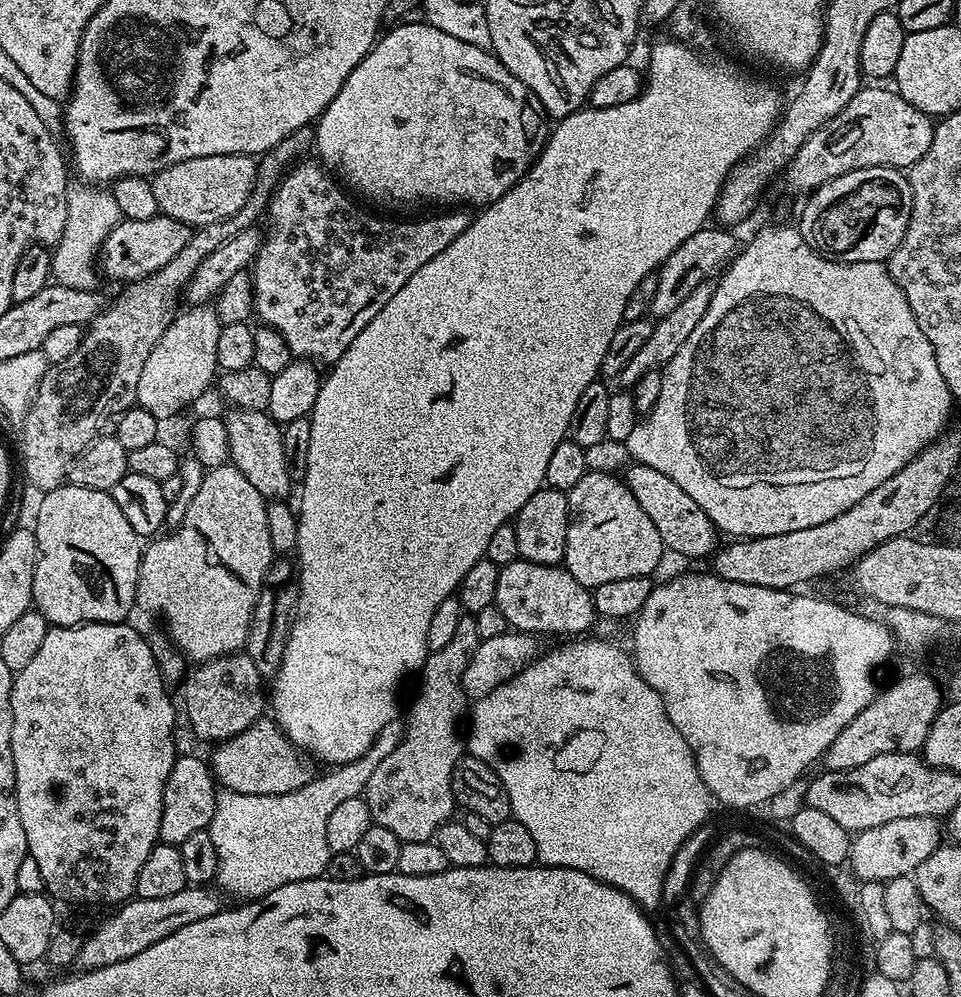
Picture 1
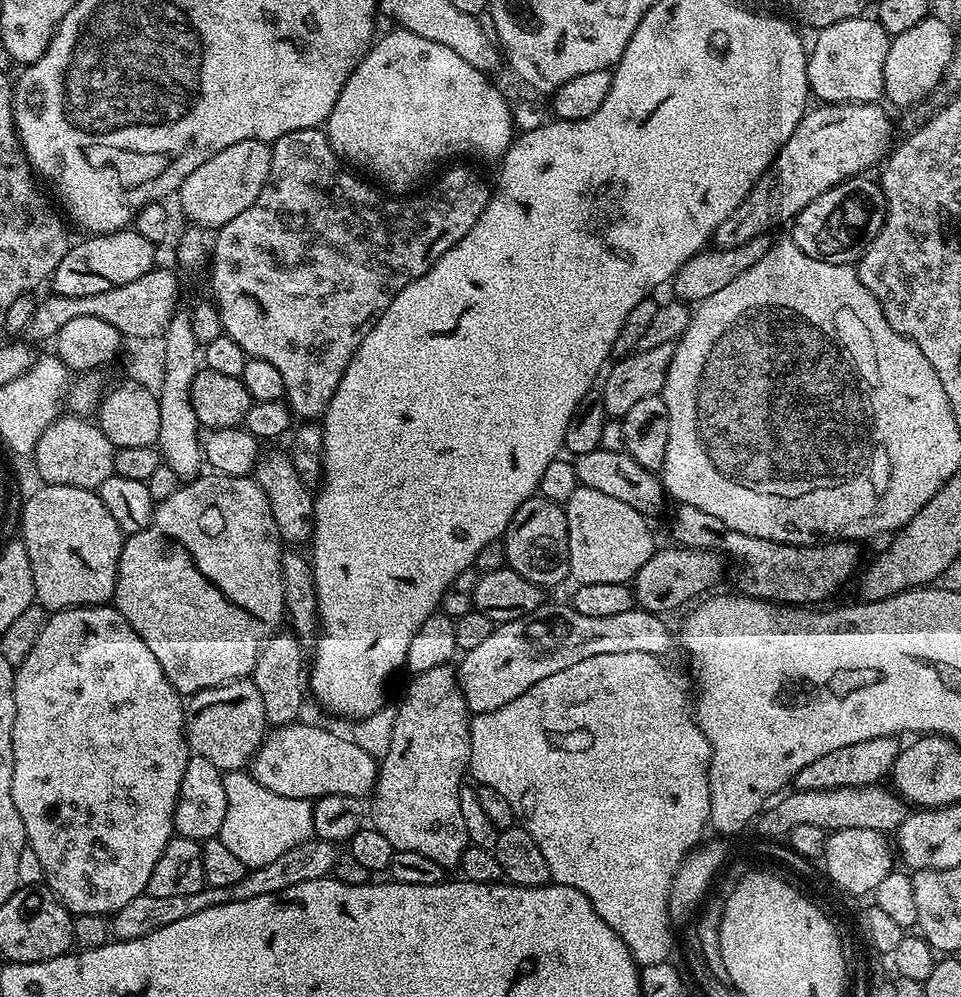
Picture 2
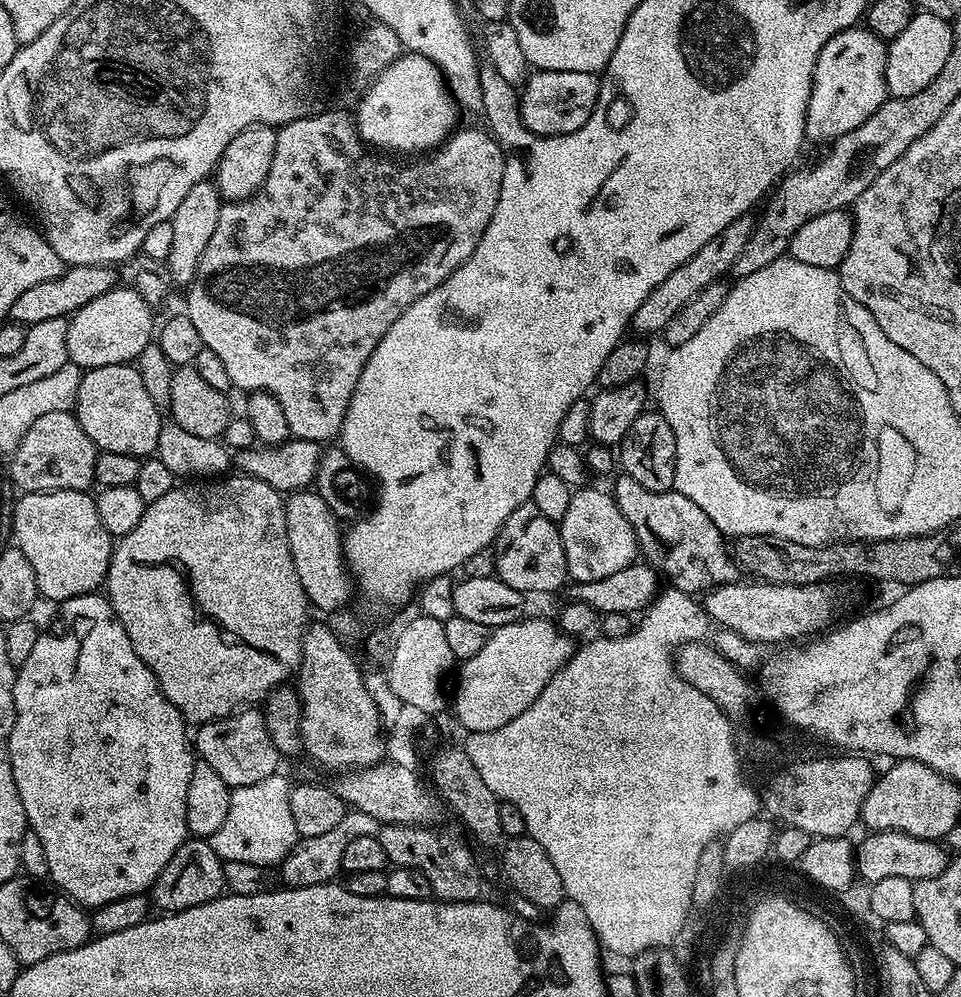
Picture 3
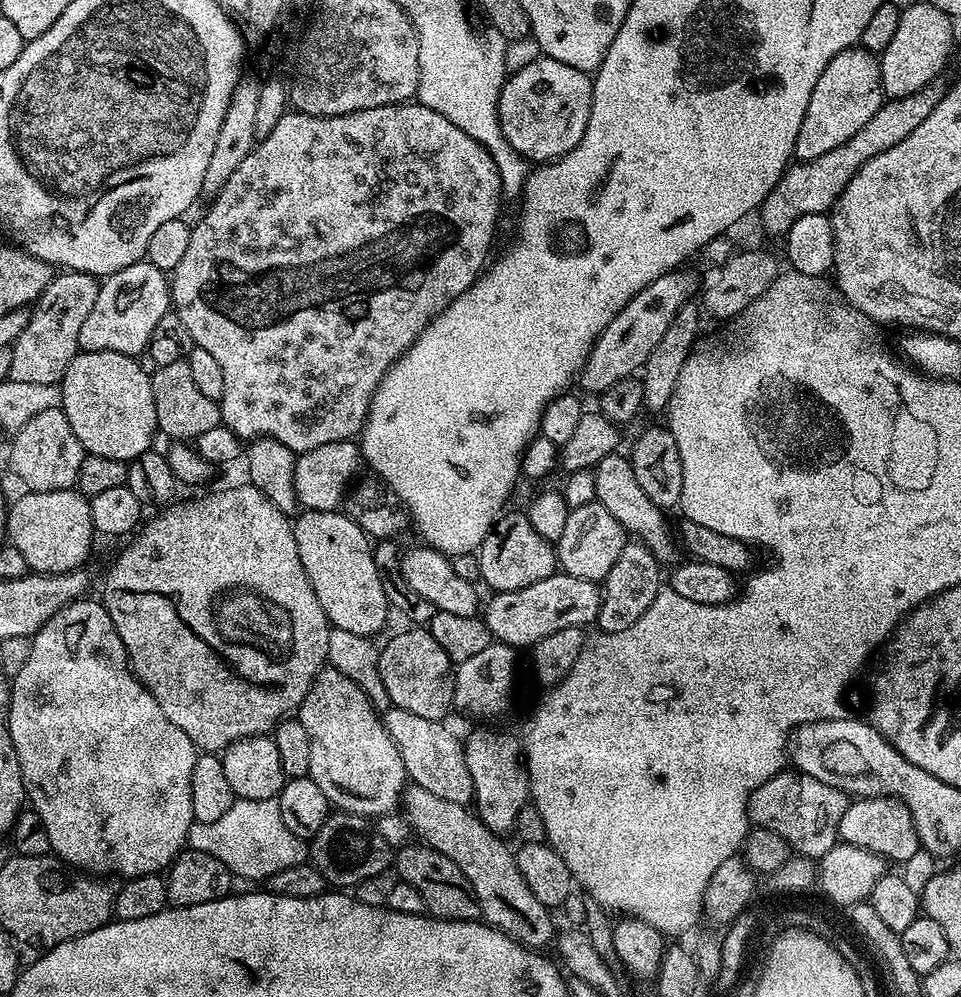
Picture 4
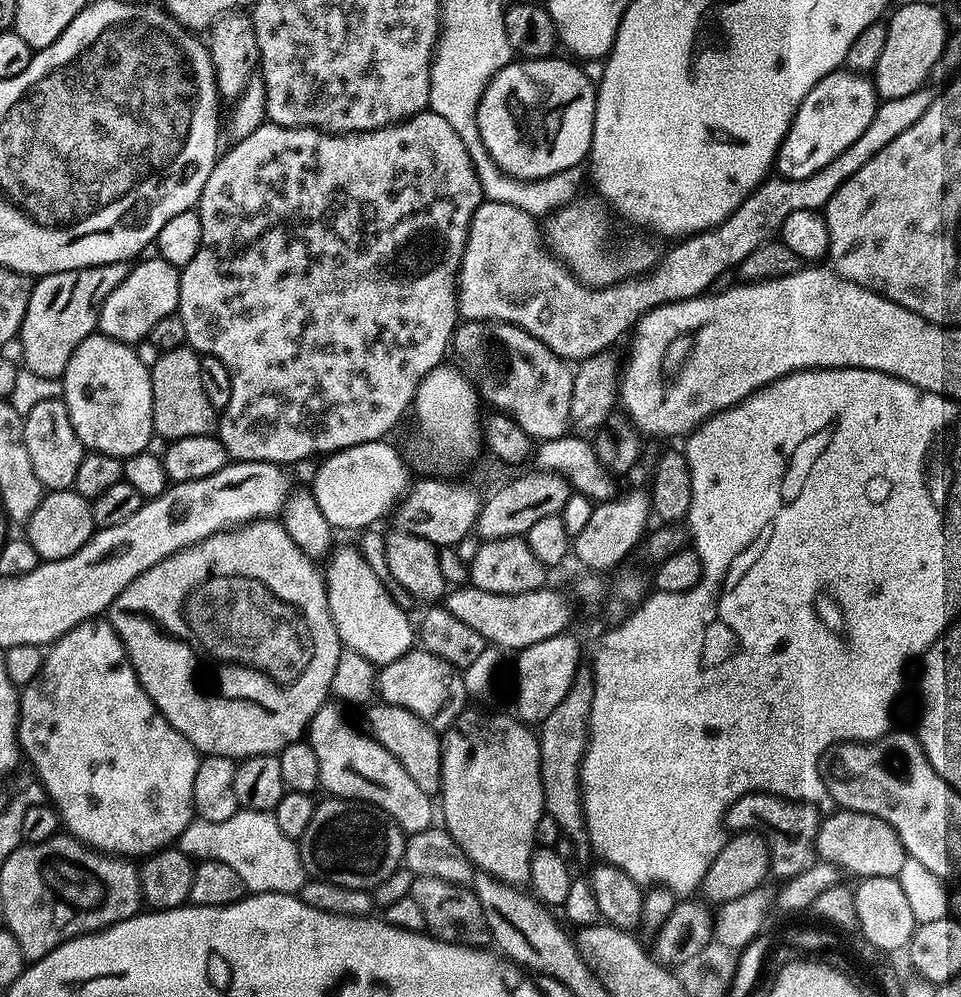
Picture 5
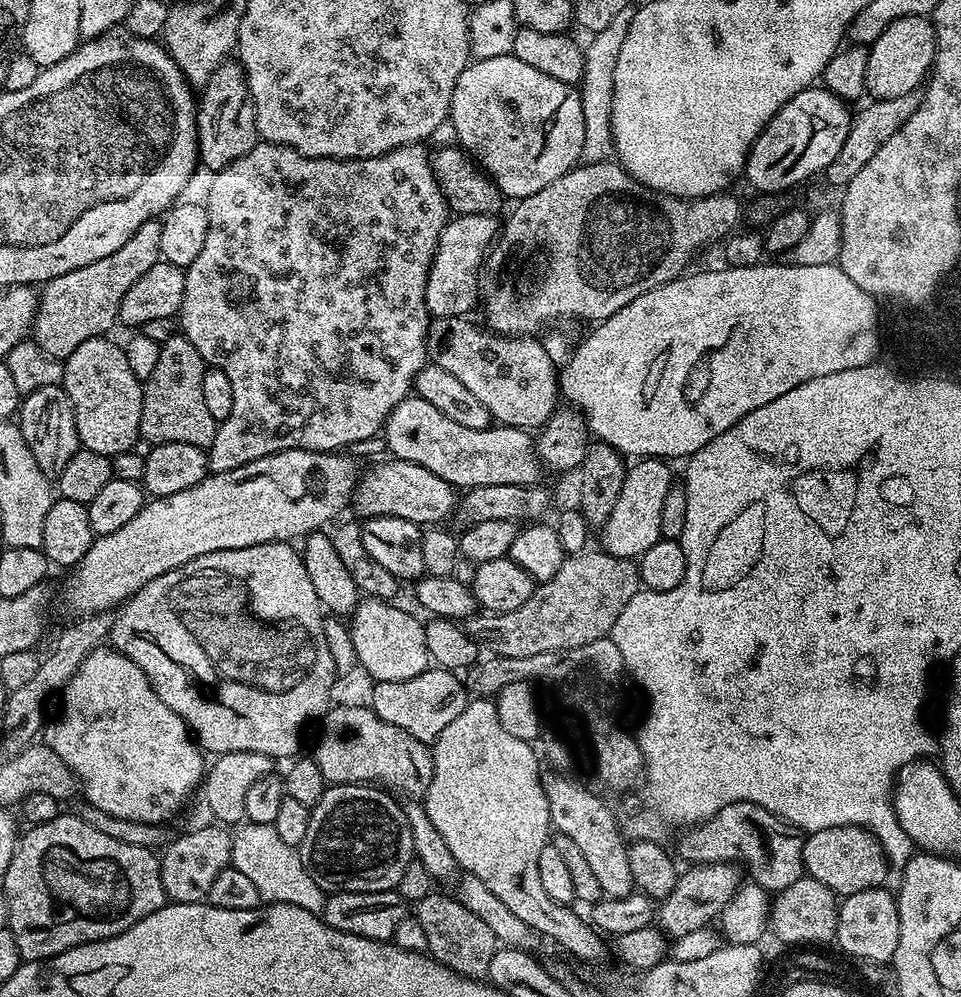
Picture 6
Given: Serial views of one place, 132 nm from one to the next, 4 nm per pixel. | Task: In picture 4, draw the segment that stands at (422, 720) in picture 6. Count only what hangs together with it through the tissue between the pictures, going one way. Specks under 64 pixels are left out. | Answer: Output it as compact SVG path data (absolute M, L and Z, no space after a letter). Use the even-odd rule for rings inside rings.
M412 626L409 629L409 632L398 633L388 645L380 648L380 673L388 703L393 708L410 710L410 714L418 714L422 718L447 721L455 698L456 677L452 660L446 650L434 642L427 627Z

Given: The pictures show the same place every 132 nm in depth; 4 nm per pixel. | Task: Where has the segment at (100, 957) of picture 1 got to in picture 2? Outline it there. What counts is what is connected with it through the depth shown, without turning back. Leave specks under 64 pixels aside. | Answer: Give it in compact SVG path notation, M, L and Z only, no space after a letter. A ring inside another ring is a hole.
M310 839L294 846L294 850L286 850L282 858L274 858L264 868L245 871L244 876L232 888L204 887L198 894L181 894L174 898L154 898L142 895L134 898L134 902L126 902L122 910L112 913L110 932L115 939L133 940L146 938L146 934L154 934L154 930L162 930L162 926L171 926L182 918L190 918L190 914L198 914L198 910L206 910L210 906L231 904L233 900L246 898L262 898L266 894L277 896L282 890L290 890L290 886L298 886L298 882L314 882L323 880L332 871L338 855L337 845L328 840Z

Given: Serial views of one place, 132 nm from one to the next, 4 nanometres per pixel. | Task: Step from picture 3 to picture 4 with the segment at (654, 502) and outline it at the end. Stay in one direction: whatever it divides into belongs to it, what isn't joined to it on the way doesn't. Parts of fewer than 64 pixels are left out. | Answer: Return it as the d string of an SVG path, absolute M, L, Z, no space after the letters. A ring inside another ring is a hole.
M619 451L611 452L602 462L598 462L594 469L596 473L596 503L606 506L614 518L624 527L625 533L631 534L637 541L643 543L653 552L656 560L664 566L677 563L678 540L674 535L674 528L668 525L665 509L659 508L650 498L646 498L646 490L638 486L634 478L632 461L627 455L620 456Z

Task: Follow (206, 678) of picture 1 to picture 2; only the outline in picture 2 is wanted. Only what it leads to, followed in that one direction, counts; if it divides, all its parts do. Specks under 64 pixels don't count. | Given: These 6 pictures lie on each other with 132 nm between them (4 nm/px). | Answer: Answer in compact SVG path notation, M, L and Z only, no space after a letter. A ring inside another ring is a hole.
M250 678L195 692L187 697L184 706L184 736L189 749L206 762L214 762L223 773L247 769L269 728L262 694L258 694L258 686Z

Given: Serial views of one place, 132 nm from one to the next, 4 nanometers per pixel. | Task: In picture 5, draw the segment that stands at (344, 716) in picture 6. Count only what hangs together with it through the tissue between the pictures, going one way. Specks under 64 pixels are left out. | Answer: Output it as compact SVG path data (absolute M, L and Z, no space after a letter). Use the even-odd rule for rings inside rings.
M373 702L367 705L366 712L368 712L366 728L373 738L382 746L386 746L386 750L390 750L390 754L394 754L394 758L398 758L402 766L406 766L406 774L410 774L410 778L414 778L414 782L418 782L418 786L422 786L424 792L439 793L442 782L442 754L440 753L442 740L437 729L422 722L418 714L410 714L410 710L402 710L402 706Z

